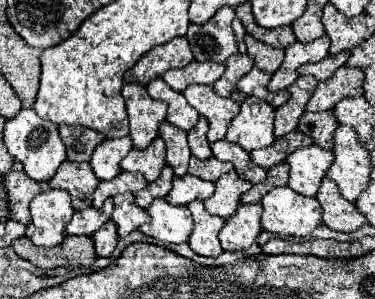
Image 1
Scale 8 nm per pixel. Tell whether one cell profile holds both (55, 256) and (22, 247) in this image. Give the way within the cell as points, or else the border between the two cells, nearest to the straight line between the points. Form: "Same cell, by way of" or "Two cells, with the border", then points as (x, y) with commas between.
Same cell, by way of (43, 261)

